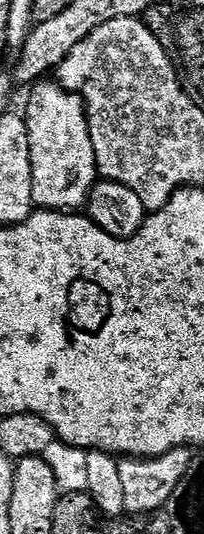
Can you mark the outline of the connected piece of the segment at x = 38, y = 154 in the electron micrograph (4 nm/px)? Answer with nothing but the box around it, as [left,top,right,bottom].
[24,80,100,211]

